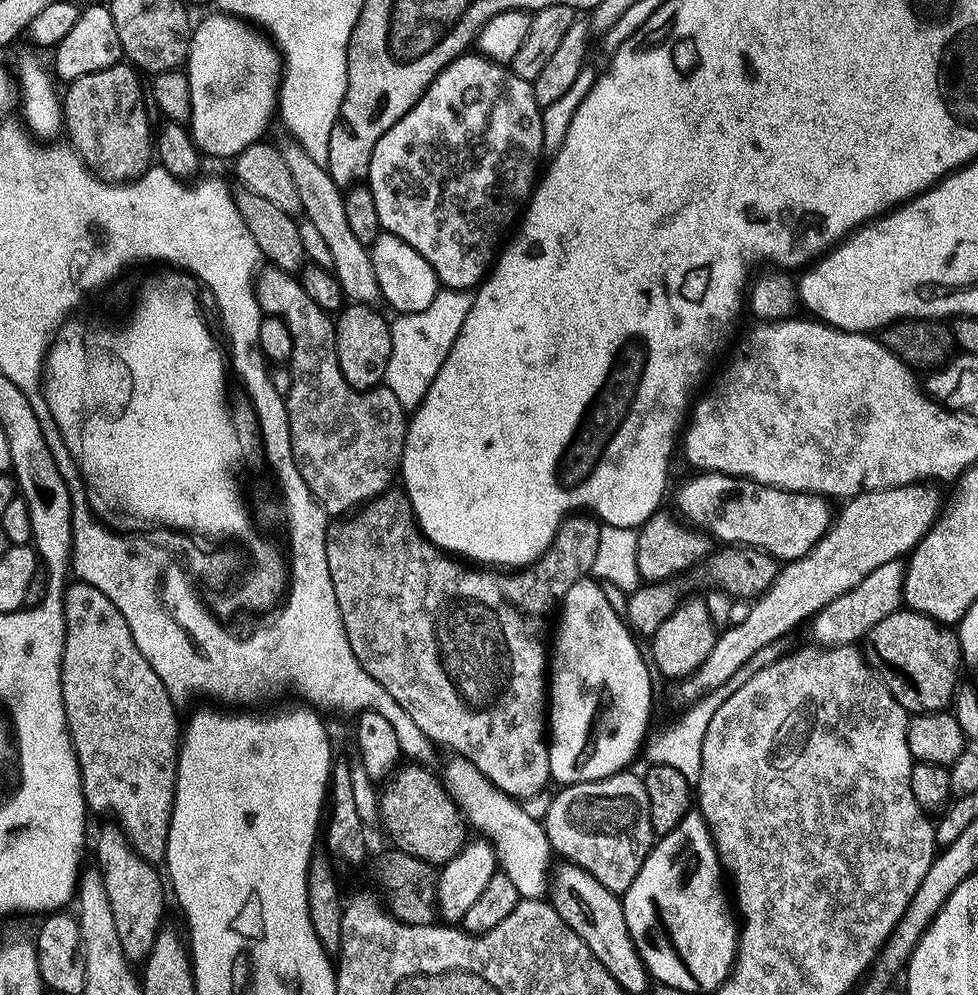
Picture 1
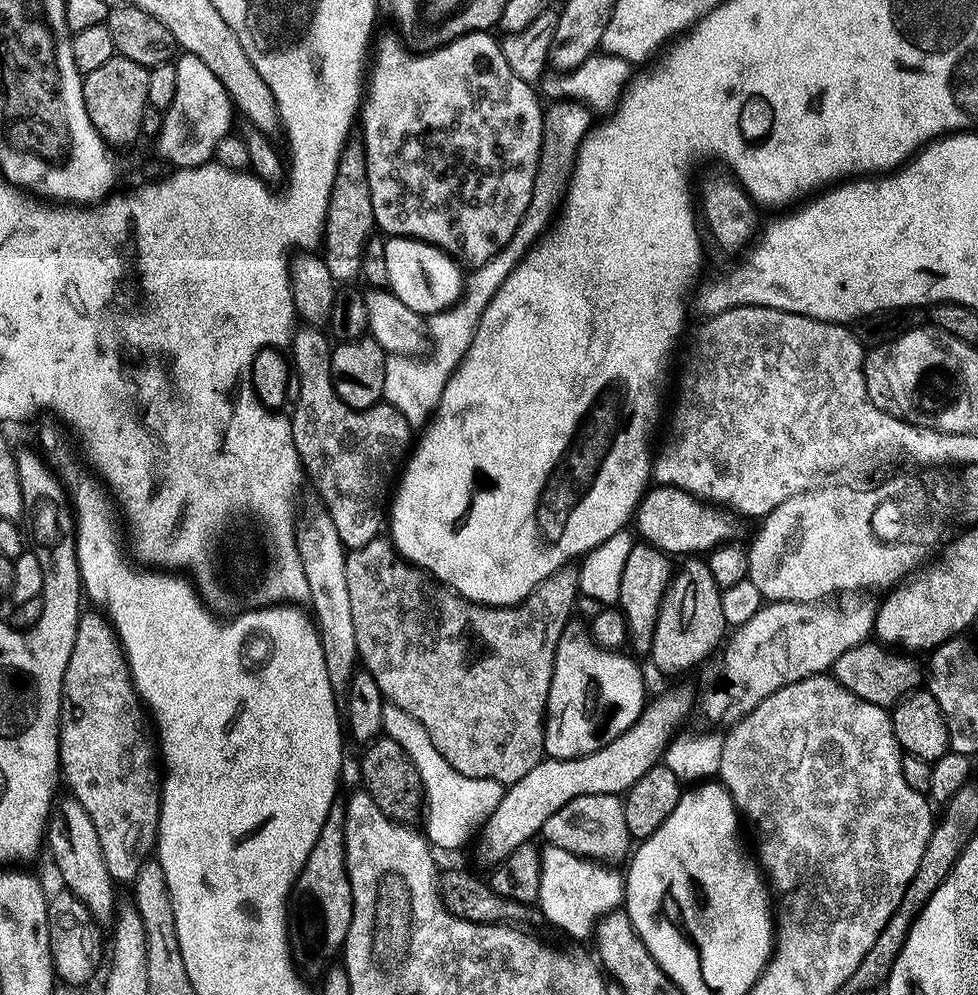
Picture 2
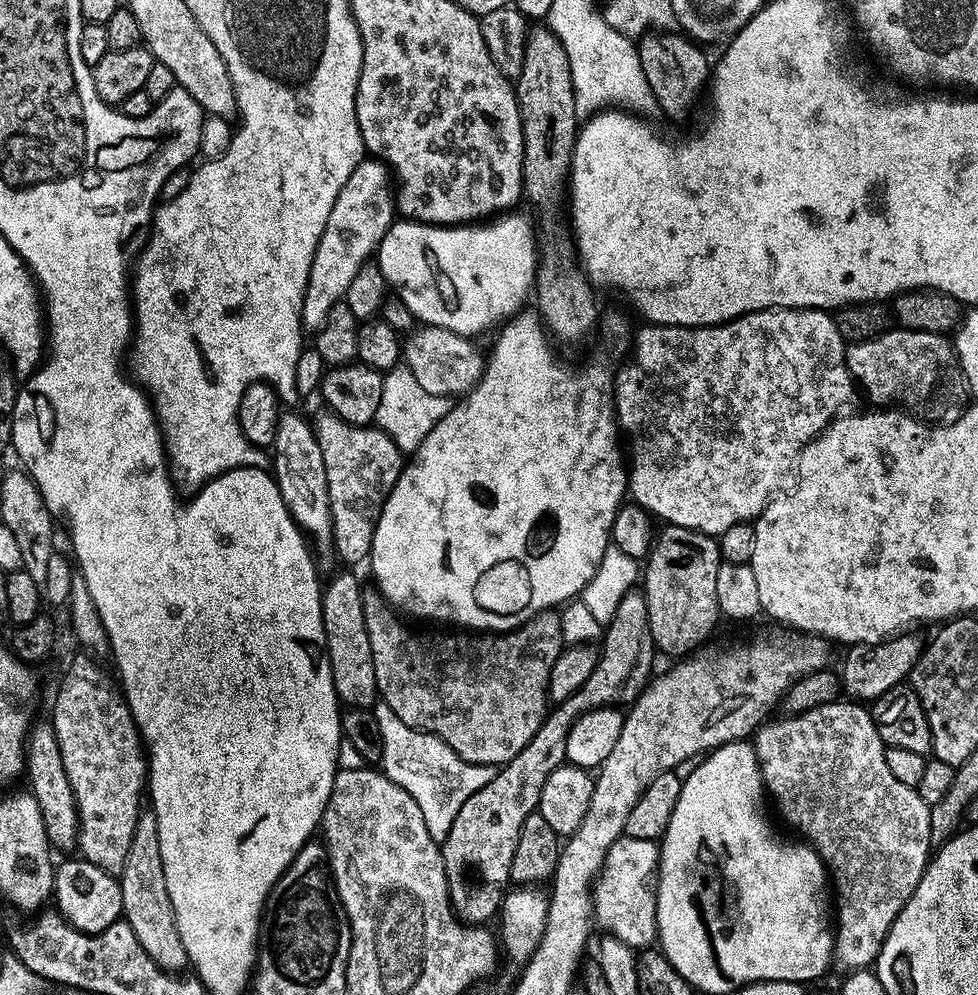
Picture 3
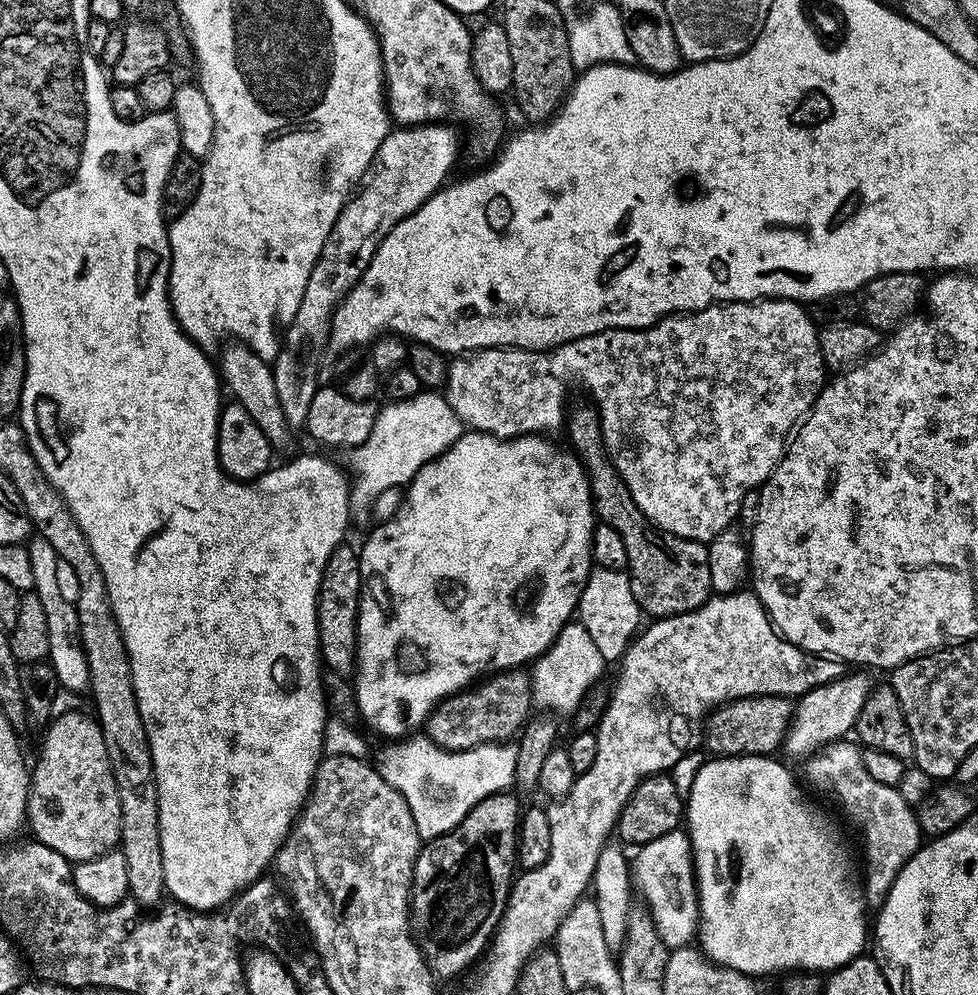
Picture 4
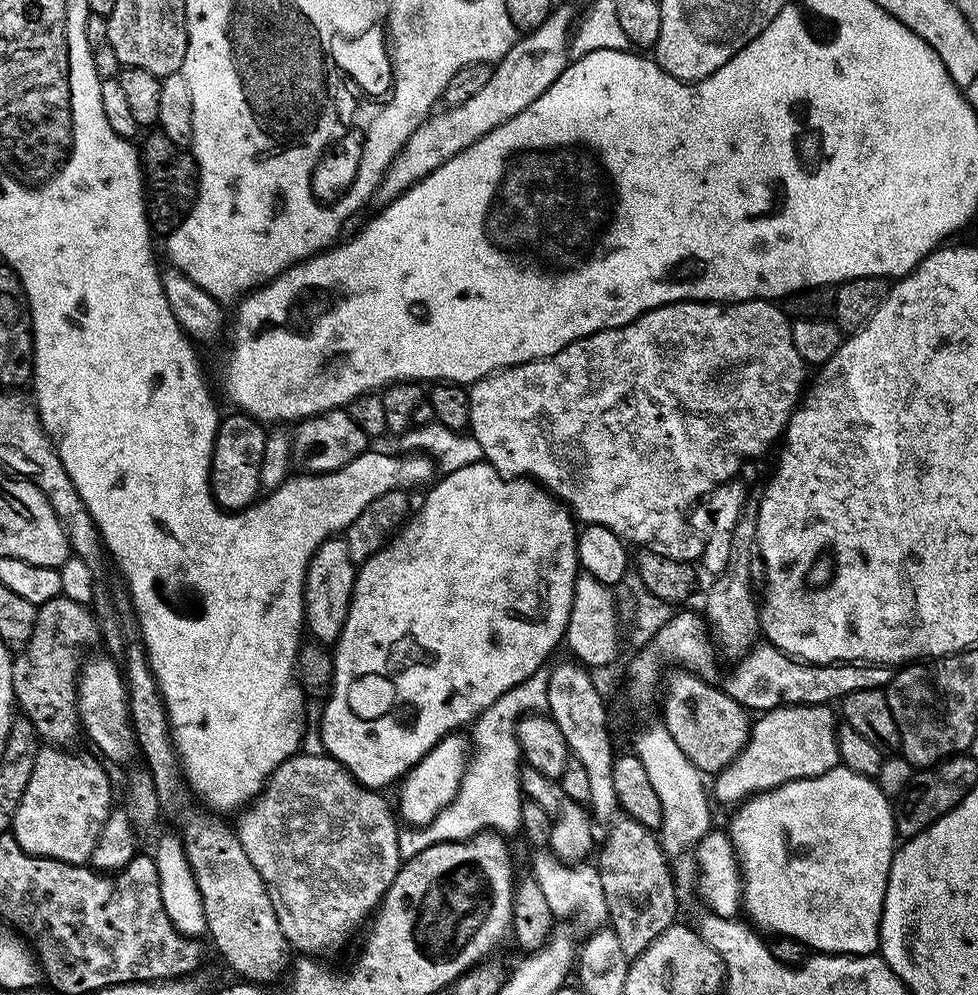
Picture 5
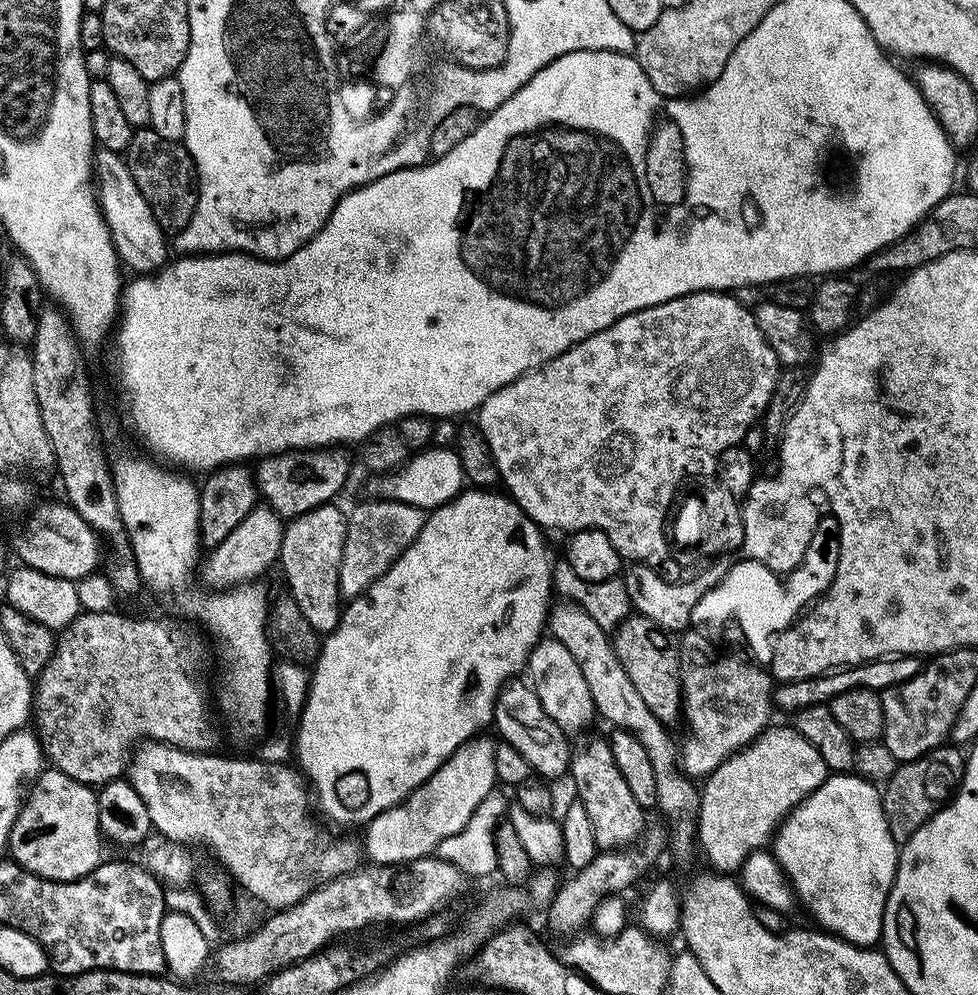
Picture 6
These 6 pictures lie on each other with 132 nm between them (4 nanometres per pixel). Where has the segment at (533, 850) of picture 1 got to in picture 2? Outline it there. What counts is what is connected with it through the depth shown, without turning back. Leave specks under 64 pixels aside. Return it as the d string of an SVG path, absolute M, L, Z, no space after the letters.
M548 844L540 854L540 899L538 909L556 928L584 940L593 935L598 921L617 911L626 900L626 880L604 862L575 856L570 850Z

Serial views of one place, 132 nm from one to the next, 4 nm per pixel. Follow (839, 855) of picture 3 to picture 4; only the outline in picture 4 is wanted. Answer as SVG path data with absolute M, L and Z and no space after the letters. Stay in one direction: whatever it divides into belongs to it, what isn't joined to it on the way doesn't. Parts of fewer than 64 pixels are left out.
M845 738L843 740L838 740L834 744L826 744L823 749L819 752L813 752L811 756L807 757L806 763L808 764L804 768L804 772L808 775L808 780L813 784L816 788L821 788L824 792L829 792L830 795L833 796L834 799L837 800L838 803L844 807L844 812L849 816L850 819L856 823L856 828L858 831L864 835L864 872L868 875L868 884L866 880L866 900L869 905L879 906L883 904L885 898L888 896L888 891L890 890L892 883L894 882L897 874L902 870L902 866L908 859L920 849L920 845L922 843L922 833L920 831L920 823L916 821L916 814L913 808L913 805L908 804L906 798L902 796L900 793L899 787L891 788L890 786L886 786L882 782L876 781L876 779L870 776L870 770L866 770L866 766L864 765L864 754L863 751L855 743L851 744L851 739Z

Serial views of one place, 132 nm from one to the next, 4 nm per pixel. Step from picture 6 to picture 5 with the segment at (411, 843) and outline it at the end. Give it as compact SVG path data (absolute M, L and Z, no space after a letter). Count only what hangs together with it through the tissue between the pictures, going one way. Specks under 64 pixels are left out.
M458 730L448 733L405 773L396 808L399 817L410 823L407 825L417 828L429 824L454 799L468 768L471 749L471 739L465 733Z

